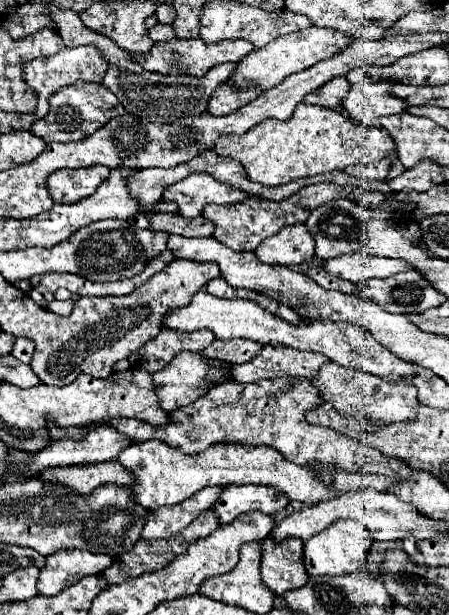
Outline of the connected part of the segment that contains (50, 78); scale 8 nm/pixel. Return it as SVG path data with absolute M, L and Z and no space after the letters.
M82 45L82 47L74 47L74 49L62 49L52 57L38 57L34 61L30 61L30 65L26 65L24 69L24 77L26 83L34 89L36 97L38 97L38 109L36 109L36 117L46 117L50 105L48 99L60 91L62 87L74 85L76 81L86 81L86 83L102 83L104 73L108 69L108 61L100 55L100 51L94 45Z

